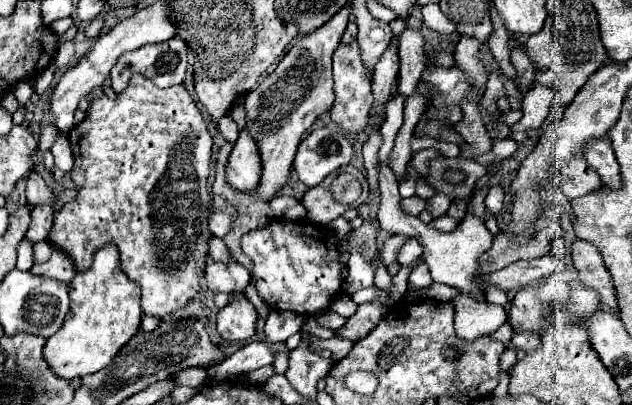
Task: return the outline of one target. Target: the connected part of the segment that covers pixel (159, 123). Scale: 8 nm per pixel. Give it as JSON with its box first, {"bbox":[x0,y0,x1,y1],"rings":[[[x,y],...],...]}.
{"bbox":[48,74,212,318],"rings":[[[134,74],[128,82],[128,86],[116,94],[114,100],[110,100],[108,96],[100,96],[90,100],[90,108],[86,112],[86,118],[76,124],[70,134],[68,134],[70,146],[72,146],[72,154],[74,154],[74,166],[72,166],[72,182],[78,188],[78,196],[74,202],[66,204],[56,220],[54,220],[54,228],[48,236],[48,240],[60,248],[62,252],[66,252],[78,270],[84,270],[92,264],[92,254],[94,250],[98,250],[104,244],[116,244],[120,248],[120,260],[122,260],[122,270],[140,284],[142,288],[142,312],[150,314],[150,316],[158,316],[164,318],[166,314],[182,308],[190,298],[194,298],[200,290],[200,274],[206,266],[206,258],[208,258],[208,240],[210,240],[210,232],[208,232],[208,214],[212,212],[210,206],[210,194],[206,188],[206,180],[208,180],[208,172],[210,172],[210,156],[212,156],[212,136],[208,132],[208,126],[196,106],[196,102],[192,100],[192,96],[186,92],[184,86],[170,86],[170,88],[156,88],[148,78]]]}

